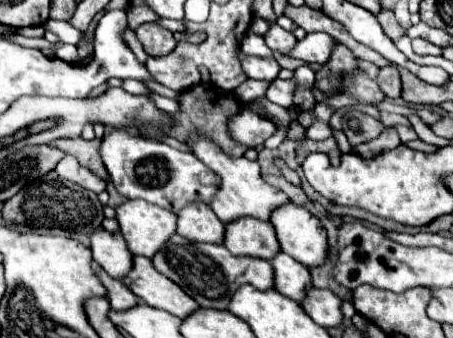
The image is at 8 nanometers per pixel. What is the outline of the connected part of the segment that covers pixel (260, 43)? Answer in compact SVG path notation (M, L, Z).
M248 31L244 35L244 41L240 45L240 51L244 55L256 55L256 57L272 57L272 51L268 49L268 45L264 43L264 39L260 35L256 35L254 31Z

